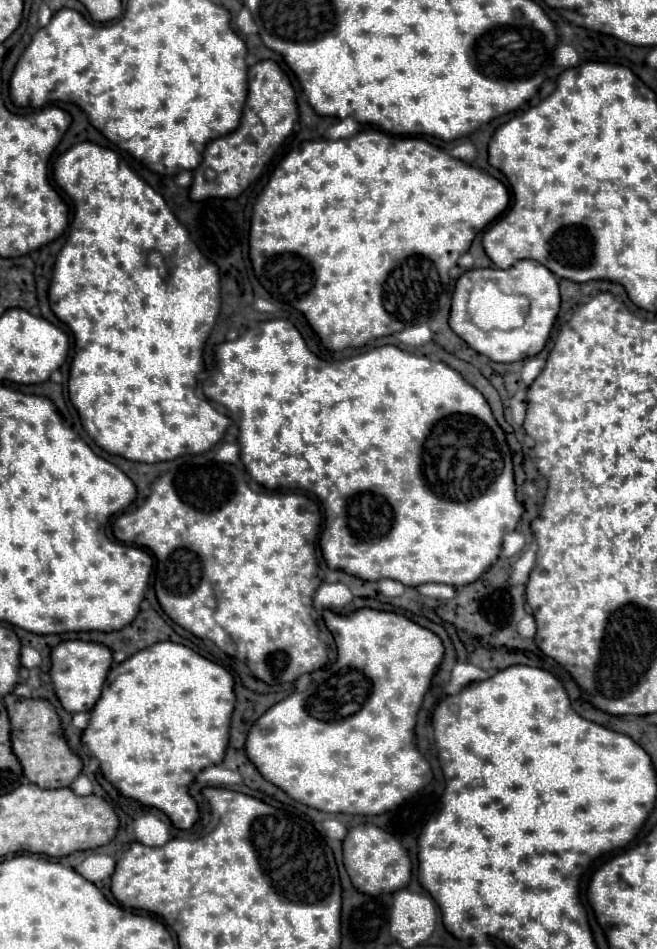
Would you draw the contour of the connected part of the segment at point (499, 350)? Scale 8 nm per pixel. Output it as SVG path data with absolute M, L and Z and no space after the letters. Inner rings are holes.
M522 259L522 261L516 261L516 265L512 265L510 269L490 267L490 269L472 269L472 271L466 271L456 281L456 287L454 287L454 293L452 293L452 309L450 309L448 325L476 353L486 355L490 361L512 363L512 361L520 361L520 359L538 355L544 349L546 339L550 335L550 329L552 329L552 325L556 321L558 309L560 309L560 293L558 293L558 281L554 279L554 275L542 263L538 263L534 259ZM480 279L496 279L500 283L502 291L522 293L522 295L526 295L530 299L530 313L526 317L524 327L512 329L512 331L498 331L498 329L494 329L494 331L484 333L476 325L470 323L468 313L466 313L466 301L468 301L468 293L472 289L472 283L480 281Z

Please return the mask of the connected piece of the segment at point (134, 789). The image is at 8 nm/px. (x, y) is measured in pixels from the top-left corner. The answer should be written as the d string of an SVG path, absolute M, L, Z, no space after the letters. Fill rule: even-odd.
M164 641L164 643L156 643L152 647L146 647L138 653L134 653L132 657L128 657L126 661L114 665L106 677L106 683L104 683L104 689L102 689L102 695L98 699L98 703L94 705L94 709L90 711L90 721L86 725L86 729L82 731L82 743L88 747L88 751L100 761L100 771L102 775L126 797L130 799L136 799L138 803L142 805L148 805L148 807L156 807L160 809L166 817L170 817L170 823L176 827L176 829L190 829L196 819L198 819L198 807L196 807L196 801L188 795L188 785L194 781L194 777L204 769L204 767L210 767L210 765L216 765L222 761L224 757L224 749L228 745L228 729L230 729L230 715L232 715L232 709L234 709L234 679L232 675L204 659L202 655L198 655L196 651L192 651L190 647L184 647L184 645L178 645L178 643L172 643L172 641Z

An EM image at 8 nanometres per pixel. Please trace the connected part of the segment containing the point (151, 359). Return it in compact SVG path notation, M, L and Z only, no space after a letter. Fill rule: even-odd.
M78 143L72 149L68 149L56 163L54 163L54 181L56 185L72 199L74 203L74 223L70 225L68 241L72 247L62 247L62 251L56 257L54 263L54 275L48 287L48 301L54 315L66 323L74 333L74 347L76 355L70 365L70 379L68 379L68 397L72 405L76 407L84 431L94 439L94 443L104 449L110 455L120 455L128 461L142 461L142 463L158 463L158 461L170 461L180 455L190 453L204 453L210 451L224 435L230 419L219 412L215 406L204 398L194 393L196 389L196 373L204 368L202 364L202 347L208 339L208 333L212 331L218 311L220 311L220 279L218 279L218 267L210 263L198 247L190 241L188 231L178 223L178 219L168 209L162 195L158 195L148 183L144 183L122 159L122 155L114 149L100 147L96 143ZM158 251L164 257L168 277L160 277L158 269L154 265L148 265L148 253Z

